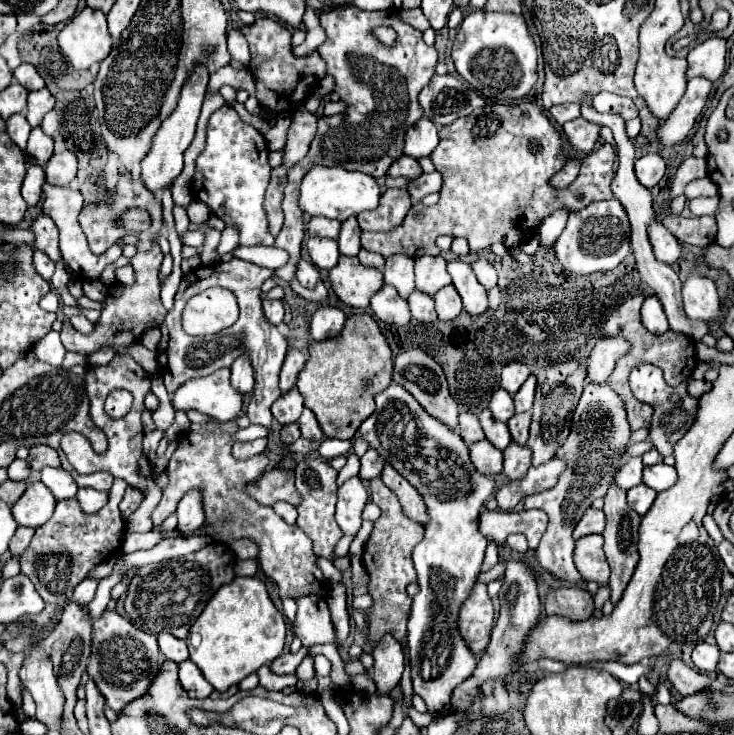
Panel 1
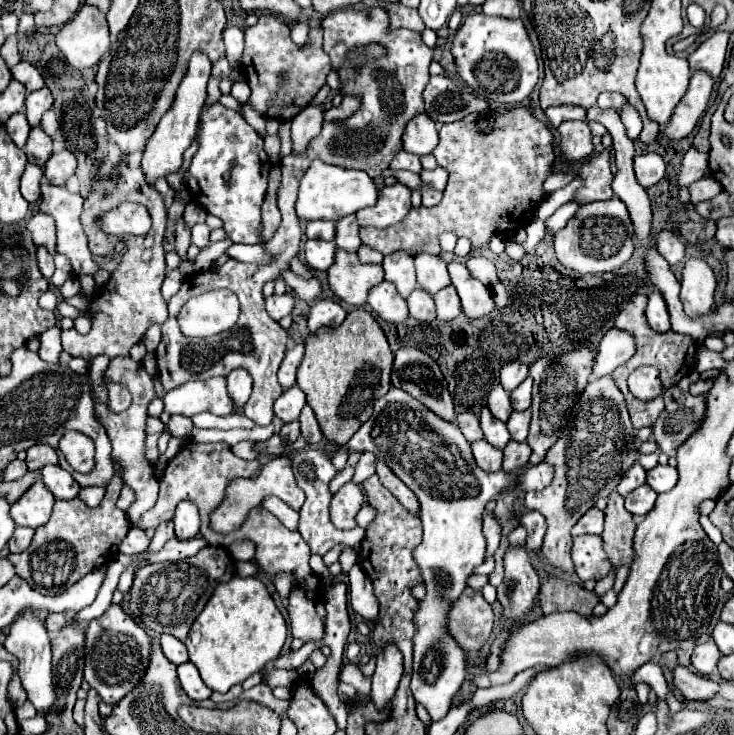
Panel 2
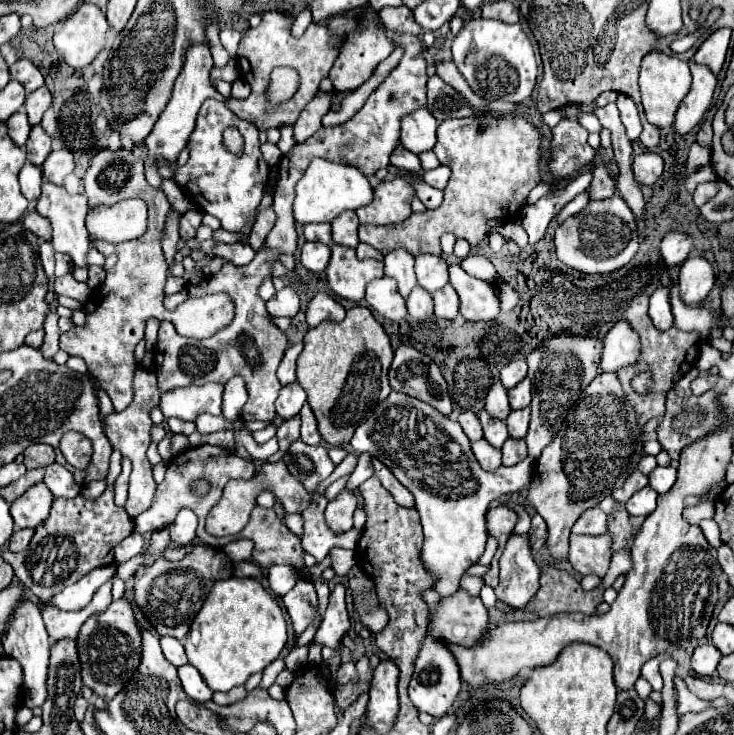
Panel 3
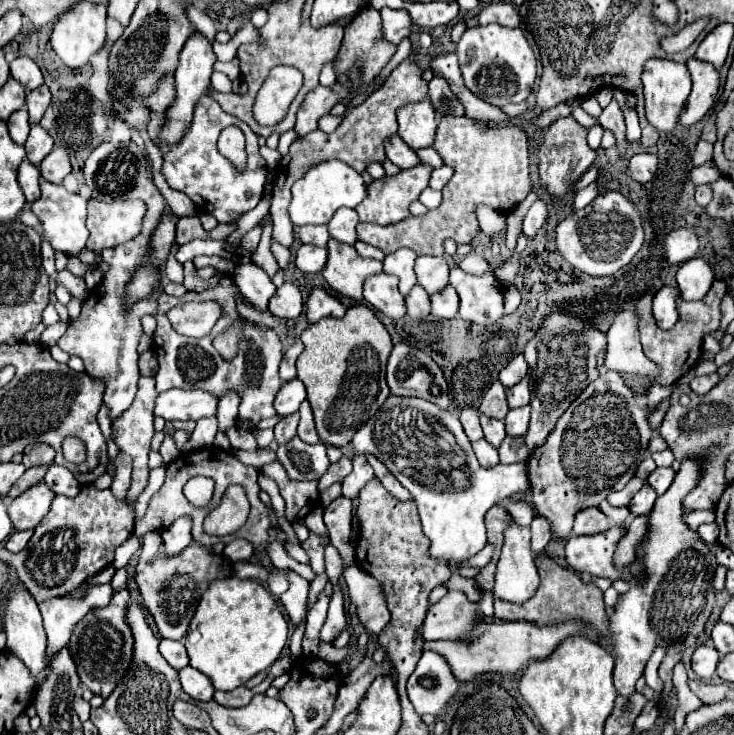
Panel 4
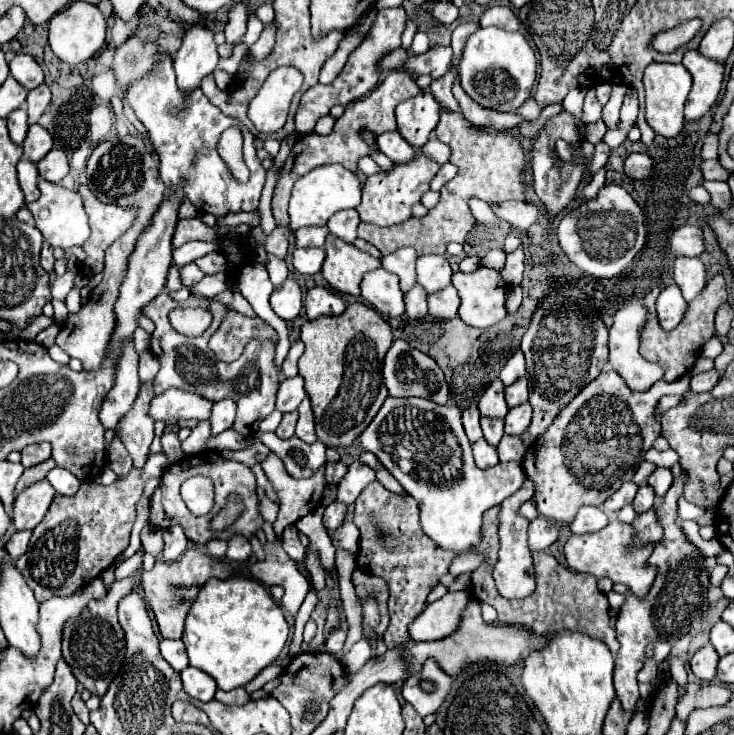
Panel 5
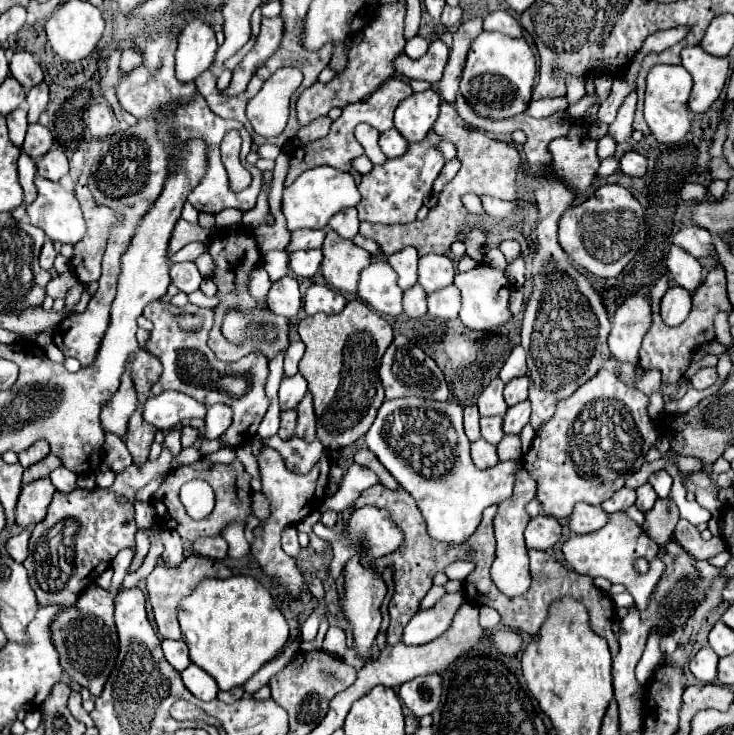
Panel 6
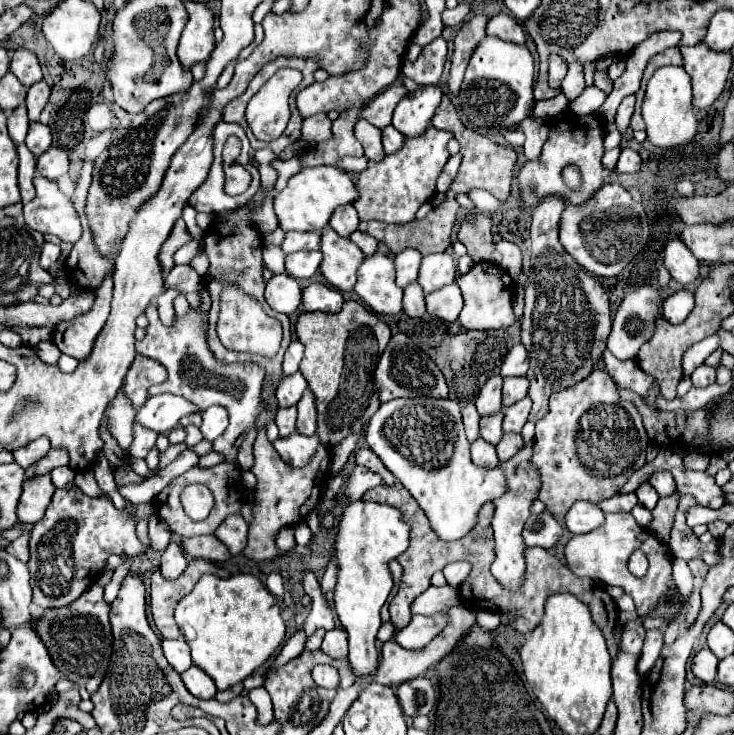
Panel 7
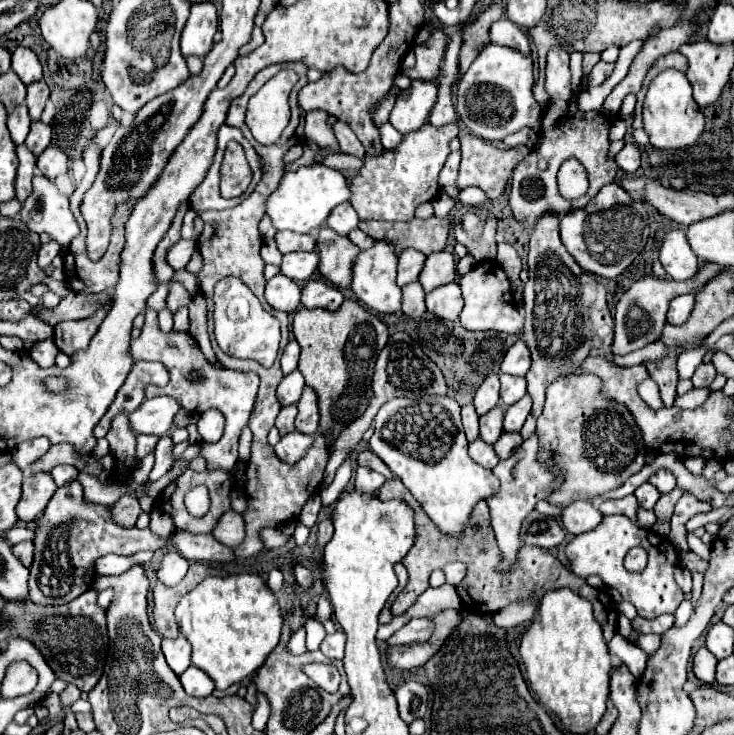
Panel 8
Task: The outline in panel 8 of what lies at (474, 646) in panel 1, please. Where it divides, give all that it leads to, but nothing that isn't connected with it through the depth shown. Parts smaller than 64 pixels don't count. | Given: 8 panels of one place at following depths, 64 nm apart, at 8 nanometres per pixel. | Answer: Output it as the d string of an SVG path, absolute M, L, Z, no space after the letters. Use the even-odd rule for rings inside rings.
M414 618L398 632L394 632L386 640L386 644L396 646L396 644L410 644L410 642L426 642L430 634L432 634L432 622L428 622L428 618Z

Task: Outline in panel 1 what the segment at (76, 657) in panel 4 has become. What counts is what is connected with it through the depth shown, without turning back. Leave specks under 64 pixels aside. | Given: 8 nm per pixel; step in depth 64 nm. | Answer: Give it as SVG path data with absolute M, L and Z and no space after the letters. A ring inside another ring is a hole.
M106 610L92 622L92 654L86 672L90 680L96 682L100 694L112 710L122 710L124 704L140 698L148 690L160 660L162 654L158 650L156 636L142 632L116 610Z

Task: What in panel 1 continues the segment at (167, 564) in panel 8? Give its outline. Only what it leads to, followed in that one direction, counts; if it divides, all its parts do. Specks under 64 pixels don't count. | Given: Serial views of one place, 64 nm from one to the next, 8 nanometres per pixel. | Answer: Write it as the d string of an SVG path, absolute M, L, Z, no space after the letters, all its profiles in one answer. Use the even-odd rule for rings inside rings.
M198 490L188 492L180 500L176 516L178 516L178 528L176 530L182 536L192 536L198 528L202 528L202 524L204 524L204 510L202 510L202 498L200 498Z

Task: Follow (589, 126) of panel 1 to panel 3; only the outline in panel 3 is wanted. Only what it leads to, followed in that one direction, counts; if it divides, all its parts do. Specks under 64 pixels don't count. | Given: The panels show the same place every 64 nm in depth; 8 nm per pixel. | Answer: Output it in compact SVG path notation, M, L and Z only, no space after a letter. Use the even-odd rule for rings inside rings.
M562 118L558 126L552 128L552 150L548 160L548 172L556 186L566 186L580 168L594 160L594 150L586 142L588 130L576 120Z

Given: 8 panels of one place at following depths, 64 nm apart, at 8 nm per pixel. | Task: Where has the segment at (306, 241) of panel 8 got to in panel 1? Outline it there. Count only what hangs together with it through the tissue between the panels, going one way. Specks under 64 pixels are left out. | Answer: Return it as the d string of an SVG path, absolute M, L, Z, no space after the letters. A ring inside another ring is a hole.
M316 216L308 222L308 234L310 236L320 236L320 238L338 238L340 232L340 222Z

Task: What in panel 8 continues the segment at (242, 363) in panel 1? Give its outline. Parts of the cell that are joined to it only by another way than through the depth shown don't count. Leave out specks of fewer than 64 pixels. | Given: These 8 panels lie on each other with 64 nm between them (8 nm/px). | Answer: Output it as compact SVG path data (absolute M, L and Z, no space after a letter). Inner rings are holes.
M206 410L198 418L198 432L202 434L202 440L208 444L214 444L222 438L224 430L224 416L218 410Z

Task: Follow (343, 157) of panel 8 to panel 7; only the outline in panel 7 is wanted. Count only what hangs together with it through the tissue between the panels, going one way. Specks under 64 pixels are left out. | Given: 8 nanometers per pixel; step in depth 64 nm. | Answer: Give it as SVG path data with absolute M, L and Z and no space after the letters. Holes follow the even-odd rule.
M348 156L348 158L340 158L340 162L338 162L338 166L344 172L362 172L366 168L366 164L368 164L368 158L366 156L362 156L362 158Z

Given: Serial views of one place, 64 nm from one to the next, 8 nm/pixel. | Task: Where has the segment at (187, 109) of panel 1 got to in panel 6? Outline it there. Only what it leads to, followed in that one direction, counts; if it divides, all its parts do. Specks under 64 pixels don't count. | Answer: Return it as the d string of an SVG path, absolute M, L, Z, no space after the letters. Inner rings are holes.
M190 16L186 28L178 38L176 50L176 76L182 82L194 80L198 74L212 66L216 54L214 30L200 16Z

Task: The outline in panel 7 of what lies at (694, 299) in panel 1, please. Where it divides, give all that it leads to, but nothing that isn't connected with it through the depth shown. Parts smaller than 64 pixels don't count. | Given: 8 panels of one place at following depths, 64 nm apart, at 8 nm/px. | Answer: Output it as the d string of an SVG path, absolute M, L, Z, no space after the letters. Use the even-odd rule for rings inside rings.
M674 236L664 248L664 266L680 286L692 286L698 278L698 260L678 236Z

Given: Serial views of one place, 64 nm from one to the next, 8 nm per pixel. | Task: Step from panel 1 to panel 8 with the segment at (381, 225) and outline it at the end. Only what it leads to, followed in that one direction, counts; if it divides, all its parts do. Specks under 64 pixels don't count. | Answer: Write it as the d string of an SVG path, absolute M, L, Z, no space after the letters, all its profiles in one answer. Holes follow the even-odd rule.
M424 124L420 130L406 134L396 150L384 150L378 156L364 156L362 168L352 178L350 204L358 212L360 220L388 220L410 222L414 210L422 202L430 202L438 192L438 174L450 154L450 140L458 136L458 126L448 124L434 128Z

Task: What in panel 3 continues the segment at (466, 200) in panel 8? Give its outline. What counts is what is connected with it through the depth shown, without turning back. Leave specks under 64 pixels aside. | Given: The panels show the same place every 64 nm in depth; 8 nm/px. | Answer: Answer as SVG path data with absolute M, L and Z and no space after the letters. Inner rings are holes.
M584 170L582 174L578 174L576 178L572 178L566 188L540 198L536 204L532 204L528 208L528 212L526 212L524 220L522 220L522 226L528 232L532 244L538 242L544 236L544 232L546 232L552 216L556 212L560 212L562 206L568 204L578 192L586 190L590 186L590 182L592 182L592 170Z

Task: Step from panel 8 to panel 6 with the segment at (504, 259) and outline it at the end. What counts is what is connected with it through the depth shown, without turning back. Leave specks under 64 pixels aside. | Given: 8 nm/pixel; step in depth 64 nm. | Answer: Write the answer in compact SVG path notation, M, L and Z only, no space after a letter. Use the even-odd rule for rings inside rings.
M504 240L500 242L500 252L506 256L506 262L514 262L518 256L520 256L520 244L516 240Z

